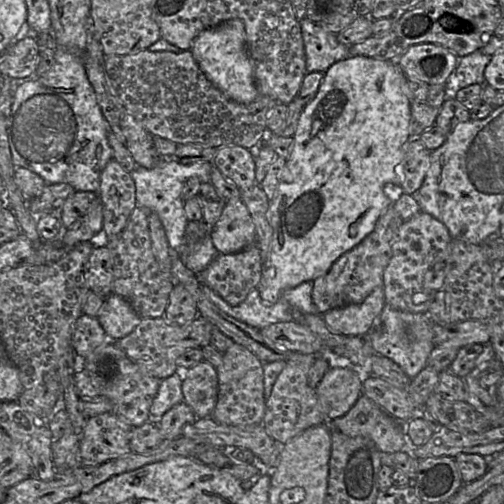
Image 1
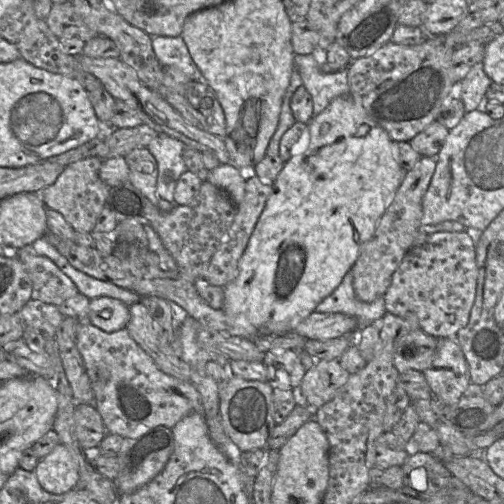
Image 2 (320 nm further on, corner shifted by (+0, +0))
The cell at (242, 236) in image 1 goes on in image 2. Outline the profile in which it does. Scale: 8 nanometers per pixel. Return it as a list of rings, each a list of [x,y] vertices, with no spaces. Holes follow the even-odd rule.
[[[220,164],[209,171],[208,180],[215,186],[228,193],[233,203],[238,206],[245,196],[245,183],[247,178],[255,175],[254,167],[245,167],[240,170],[231,164]]]

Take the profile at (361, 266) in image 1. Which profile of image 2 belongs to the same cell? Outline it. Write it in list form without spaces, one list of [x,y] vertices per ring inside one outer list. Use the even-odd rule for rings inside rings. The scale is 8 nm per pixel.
[[[421,156],[414,167],[405,173],[404,179],[385,212],[379,219],[375,233],[360,249],[359,255],[351,268],[353,288],[357,298],[366,303],[384,296],[391,277],[405,254],[419,242],[419,230],[422,226],[422,199],[428,189],[436,167],[436,157]]]

